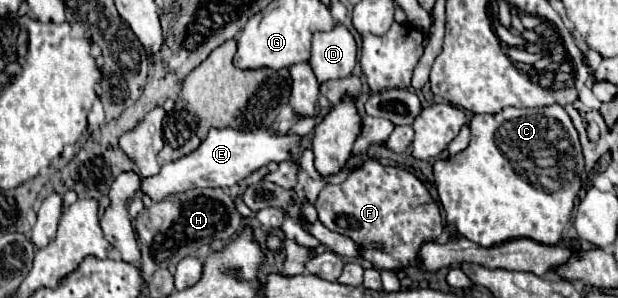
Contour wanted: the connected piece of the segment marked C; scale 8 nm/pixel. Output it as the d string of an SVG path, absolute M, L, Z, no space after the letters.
M561 105L517 109L505 107L501 113L473 115L469 121L471 143L465 151L439 159L433 165L433 175L439 191L439 199L445 207L447 223L469 241L493 247L509 239L527 237L543 245L557 245L563 229L571 219L575 197L581 189L583 153L577 131Z

